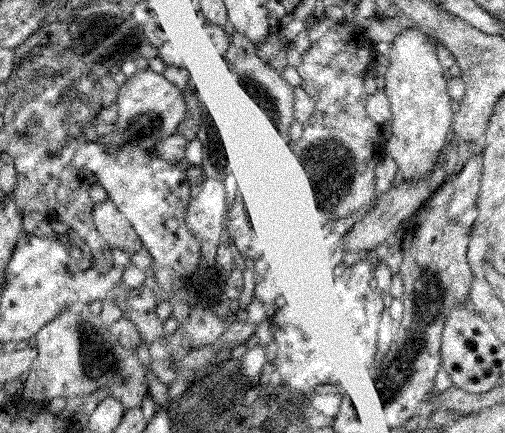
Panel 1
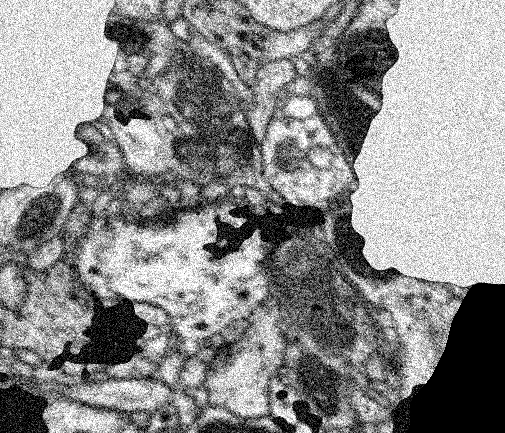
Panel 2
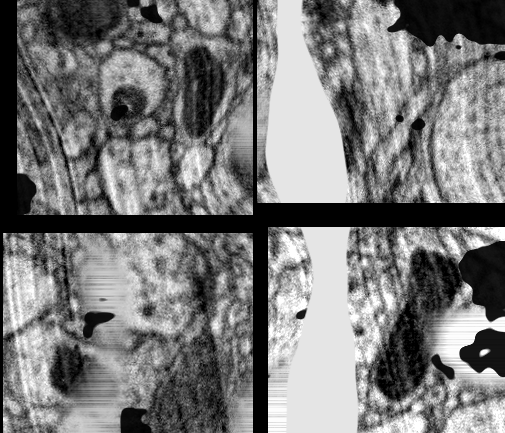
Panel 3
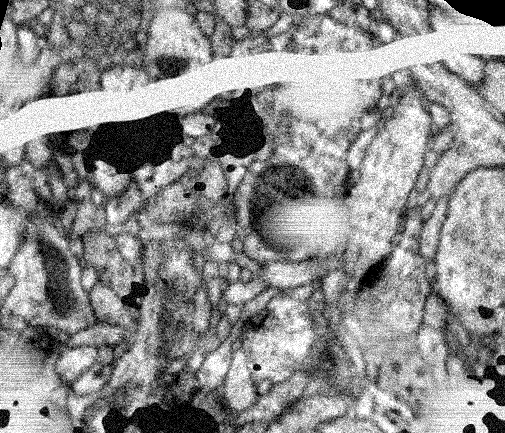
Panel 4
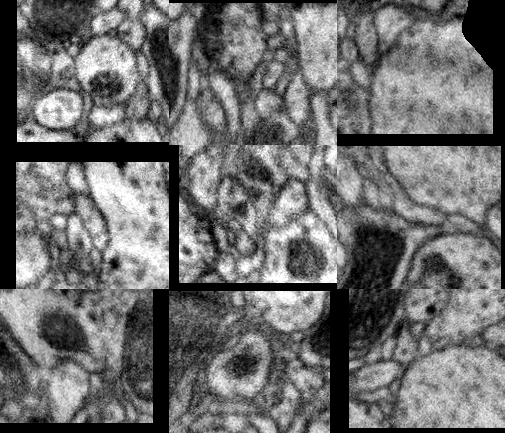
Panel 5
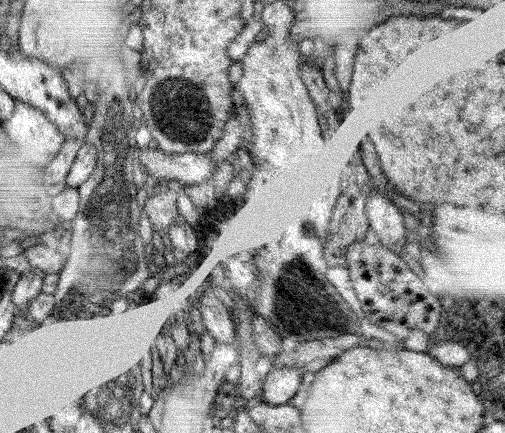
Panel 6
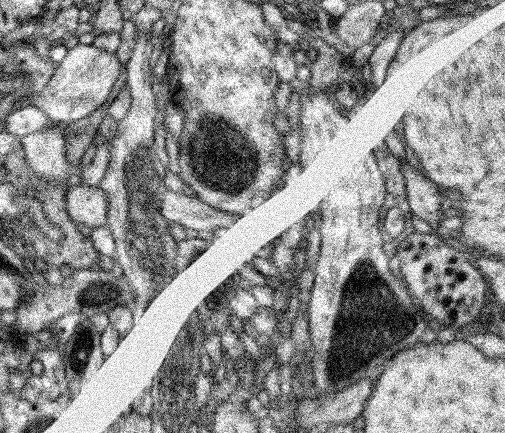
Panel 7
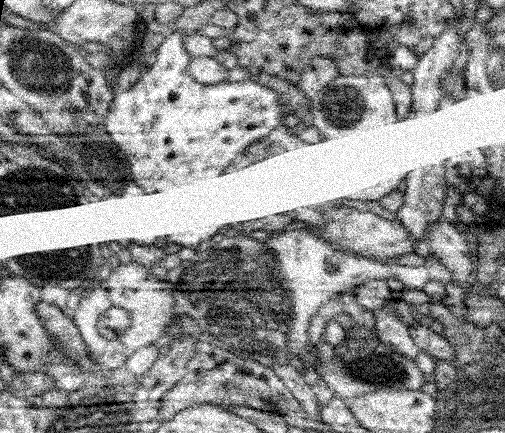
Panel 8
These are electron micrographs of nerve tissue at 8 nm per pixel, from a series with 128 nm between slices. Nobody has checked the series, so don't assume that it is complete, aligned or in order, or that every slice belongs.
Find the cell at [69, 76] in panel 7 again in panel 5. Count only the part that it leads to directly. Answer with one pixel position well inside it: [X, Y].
[106, 70]

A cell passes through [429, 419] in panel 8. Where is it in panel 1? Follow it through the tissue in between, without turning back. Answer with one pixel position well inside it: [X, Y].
[417, 84]

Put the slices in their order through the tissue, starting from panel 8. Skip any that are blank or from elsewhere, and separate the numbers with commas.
8, 2, 5, 3, 1, 4, 6, 7

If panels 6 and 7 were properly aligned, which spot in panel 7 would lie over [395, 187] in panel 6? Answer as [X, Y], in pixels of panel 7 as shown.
[444, 191]

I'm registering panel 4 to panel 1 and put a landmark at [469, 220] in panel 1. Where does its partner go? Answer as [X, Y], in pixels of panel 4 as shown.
[431, 284]

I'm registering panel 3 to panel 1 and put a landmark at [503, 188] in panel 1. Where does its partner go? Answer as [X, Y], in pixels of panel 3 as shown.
[447, 159]

